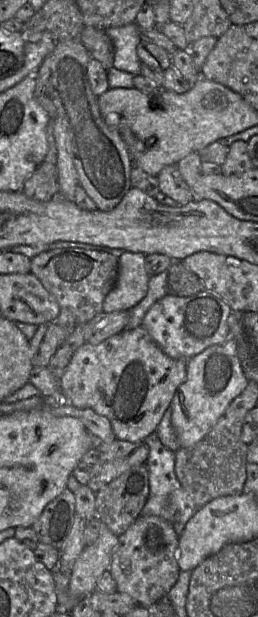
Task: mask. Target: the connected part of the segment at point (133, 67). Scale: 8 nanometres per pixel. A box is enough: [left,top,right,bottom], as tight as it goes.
[104,23,141,75]

